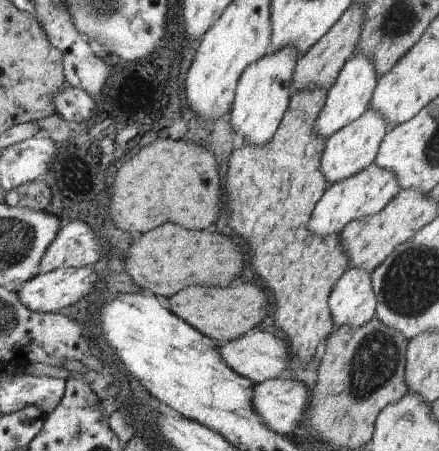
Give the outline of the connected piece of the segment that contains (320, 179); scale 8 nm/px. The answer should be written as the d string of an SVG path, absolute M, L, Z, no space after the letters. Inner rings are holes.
M306 88L294 91L291 107L284 115L274 139L264 146L247 142L234 150L227 168L227 190L230 194L230 226L250 244L254 272L266 282L266 289L273 299L275 324L288 337L289 352L292 358L297 356L305 368L311 366L316 348L324 338L334 332L334 318L329 300L336 282L350 267L350 256L342 246L342 233L330 236L318 236L308 230L317 203L323 198L328 188L328 180L322 172L322 159L328 144L328 138L316 134L316 120L328 98L328 88Z

